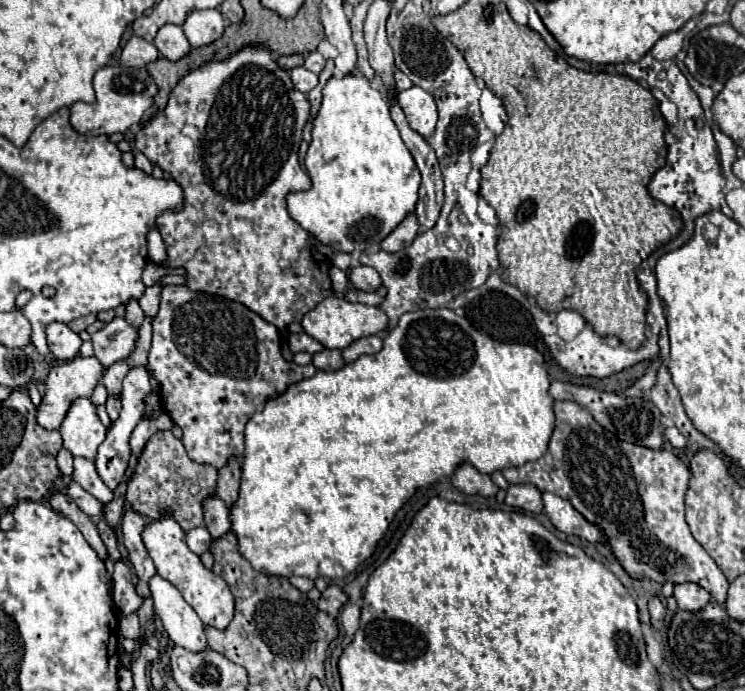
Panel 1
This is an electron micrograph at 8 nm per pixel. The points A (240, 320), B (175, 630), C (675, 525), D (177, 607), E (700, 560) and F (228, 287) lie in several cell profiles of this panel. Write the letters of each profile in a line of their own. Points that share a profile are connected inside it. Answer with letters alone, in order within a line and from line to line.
A
B D
C E
F

